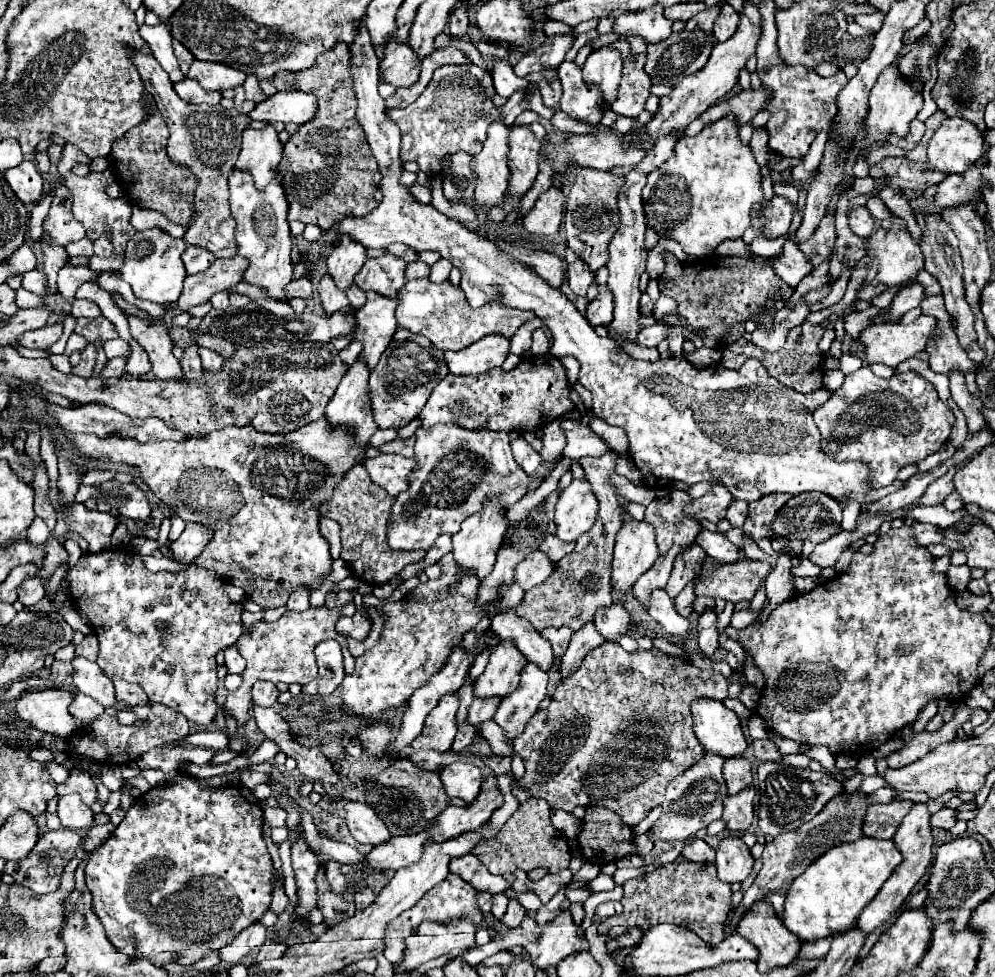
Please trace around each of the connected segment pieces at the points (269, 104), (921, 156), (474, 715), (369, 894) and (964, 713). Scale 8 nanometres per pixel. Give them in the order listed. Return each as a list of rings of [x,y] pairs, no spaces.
[[[303,91],[275,93],[261,101],[249,117],[253,121],[281,121],[303,125],[315,115],[315,95]]]
[[[926,130],[921,142],[915,147],[915,149],[906,152],[906,158],[914,162],[926,162],[927,161],[927,147],[929,141],[933,136],[934,131]]]
[[[487,699],[487,701],[473,701],[471,707],[469,707],[469,713],[467,713],[467,721],[469,725],[473,725],[475,729],[479,729],[481,723],[493,719],[495,711],[497,711],[497,705],[499,701],[497,699]]]
[[[369,887],[355,893],[355,905],[357,905],[357,909],[365,909],[367,905],[373,903],[373,899],[375,899],[375,895],[373,895],[373,891]]]
[[[971,707],[957,709],[955,715],[953,715],[953,719],[951,719],[949,723],[945,723],[941,729],[915,733],[915,735],[907,741],[907,745],[905,745],[901,751],[895,751],[895,753],[891,753],[891,755],[887,757],[889,767],[899,769],[899,767],[911,765],[913,761],[921,759],[925,753],[933,751],[937,745],[941,745],[941,743],[945,743],[945,741],[957,739],[957,729],[963,727],[963,725],[971,719],[971,713],[973,713]]]

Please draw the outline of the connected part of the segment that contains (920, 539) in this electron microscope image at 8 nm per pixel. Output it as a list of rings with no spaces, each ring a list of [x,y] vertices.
[[[915,523],[915,525],[911,525],[911,529],[913,529],[913,535],[917,537],[917,545],[921,545],[921,547],[927,547],[931,543],[941,543],[943,541],[943,537],[941,537],[941,533],[937,531],[935,525]]]

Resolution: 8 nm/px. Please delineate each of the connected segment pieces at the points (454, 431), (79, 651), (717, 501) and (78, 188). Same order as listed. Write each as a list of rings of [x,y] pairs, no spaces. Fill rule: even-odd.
[[[435,425],[431,431],[415,433],[417,465],[409,473],[409,487],[395,497],[389,517],[389,545],[397,549],[429,551],[443,533],[457,533],[463,519],[481,511],[485,499],[497,497],[503,509],[523,499],[529,475],[513,461],[509,435],[503,431],[467,431],[459,425]]]
[[[89,633],[85,637],[85,641],[81,645],[77,645],[77,649],[75,649],[75,655],[85,657],[85,659],[97,659],[97,653],[99,653],[99,641],[93,633]]]
[[[715,485],[707,495],[703,495],[701,499],[695,499],[685,509],[685,513],[697,519],[707,519],[711,523],[717,523],[725,519],[725,509],[729,509],[731,501],[733,501],[733,495],[729,493],[729,489],[725,489],[725,485]]]
[[[66,143],[60,161],[57,164],[59,174],[67,179],[67,187],[73,193],[73,215],[87,229],[87,239],[95,241],[101,235],[107,235],[111,239],[113,253],[115,255],[123,255],[127,241],[137,233],[135,227],[131,225],[131,205],[123,197],[117,197],[117,199],[107,197],[105,185],[113,183],[113,169],[105,169],[103,173],[89,173],[87,177],[77,177],[72,172],[73,166],[87,164],[89,161],[90,159],[81,150],[70,143]]]

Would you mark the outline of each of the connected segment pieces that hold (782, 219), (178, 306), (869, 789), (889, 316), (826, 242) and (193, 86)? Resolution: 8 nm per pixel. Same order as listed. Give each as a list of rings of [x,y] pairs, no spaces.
[[[773,197],[765,207],[763,207],[763,217],[765,217],[765,227],[763,233],[765,237],[781,237],[787,235],[787,229],[791,225],[791,217],[795,213],[795,207],[785,199],[785,197]]]
[[[235,255],[231,259],[217,259],[203,273],[189,275],[185,279],[185,289],[183,289],[181,297],[175,303],[163,305],[163,309],[165,309],[163,321],[167,325],[171,325],[175,319],[175,311],[187,311],[191,307],[207,303],[211,299],[211,295],[215,295],[219,291],[229,291],[233,285],[237,285],[243,279],[247,265],[249,263],[243,257]]]
[[[871,775],[871,777],[865,777],[863,779],[863,783],[861,783],[861,787],[857,789],[857,791],[863,791],[863,793],[873,793],[873,791],[877,791],[877,789],[881,789],[881,787],[885,787],[885,779],[881,777],[881,775]]]
[[[915,283],[911,287],[901,289],[889,303],[889,307],[885,309],[885,313],[875,315],[871,321],[873,323],[897,323],[909,309],[919,307],[919,303],[923,301],[923,285]]]
[[[823,217],[817,231],[809,237],[809,241],[803,241],[799,249],[803,255],[811,261],[813,267],[825,263],[831,259],[831,249],[835,243],[835,223],[833,217]]]
[[[191,79],[175,83],[175,91],[187,103],[209,103],[209,105],[221,103],[221,93],[217,93],[217,91],[203,91],[199,87],[199,83],[191,81]]]

